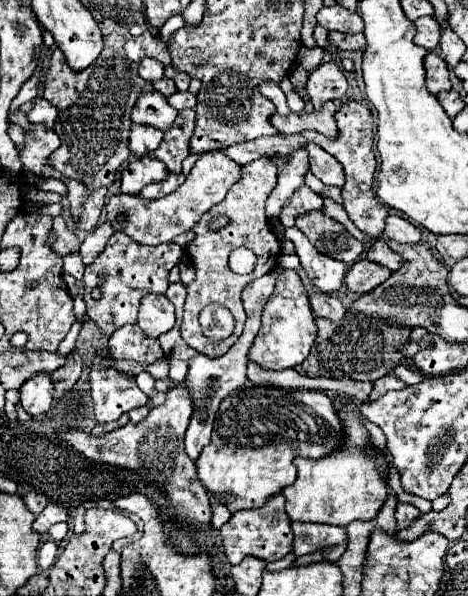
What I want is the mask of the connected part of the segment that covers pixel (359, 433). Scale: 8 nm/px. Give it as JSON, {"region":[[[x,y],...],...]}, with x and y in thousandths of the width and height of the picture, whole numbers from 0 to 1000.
{"region":[[[739,668],[718,674],[718,688],[731,708],[731,725],[744,738],[731,755],[718,755],[718,762],[701,762],[679,772],[645,765],[628,768],[637,802],[624,815],[603,822],[611,832],[611,859],[624,876],[744,883],[756,872],[795,872],[829,832],[829,812],[786,758],[795,742],[769,685]]]}

